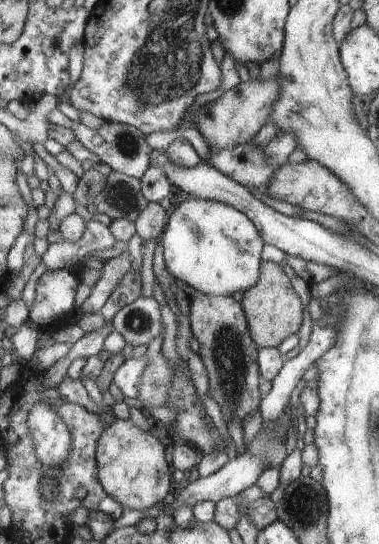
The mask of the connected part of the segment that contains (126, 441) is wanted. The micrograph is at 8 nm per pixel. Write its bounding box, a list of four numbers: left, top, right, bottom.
[96,417,173,512]

